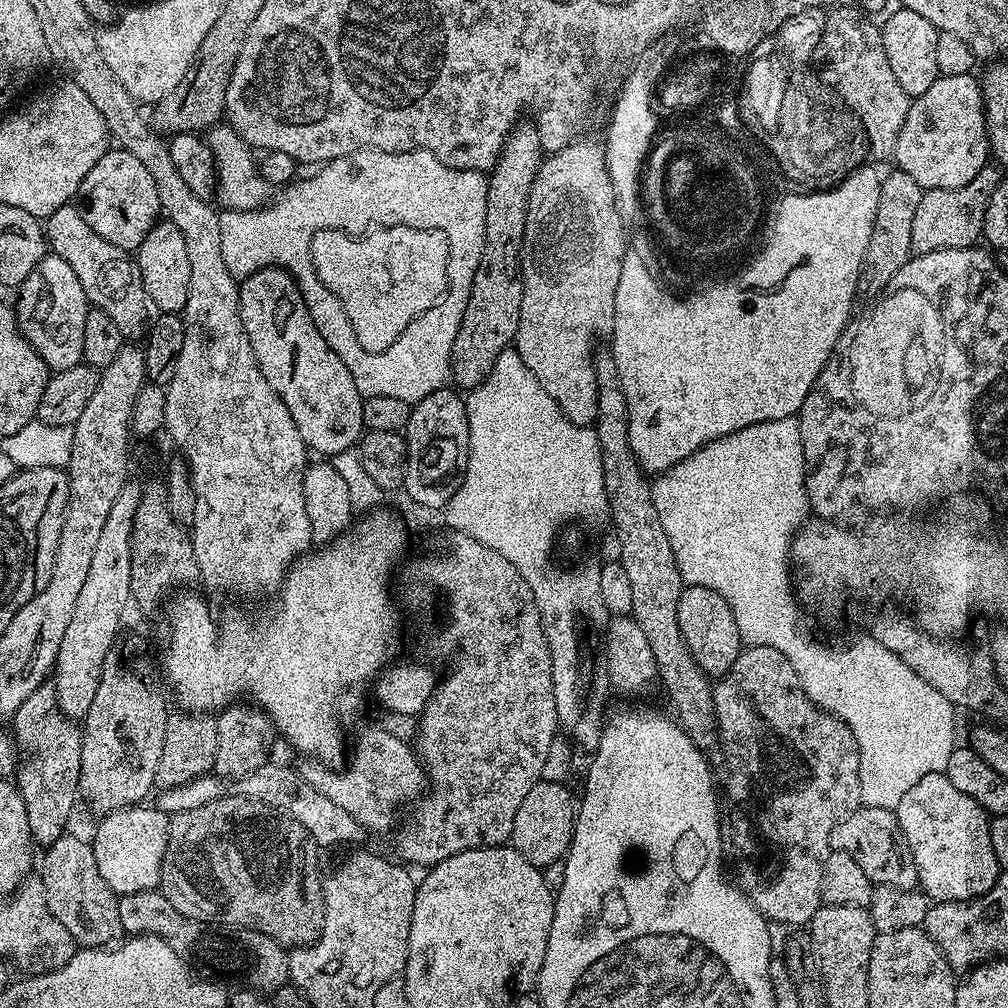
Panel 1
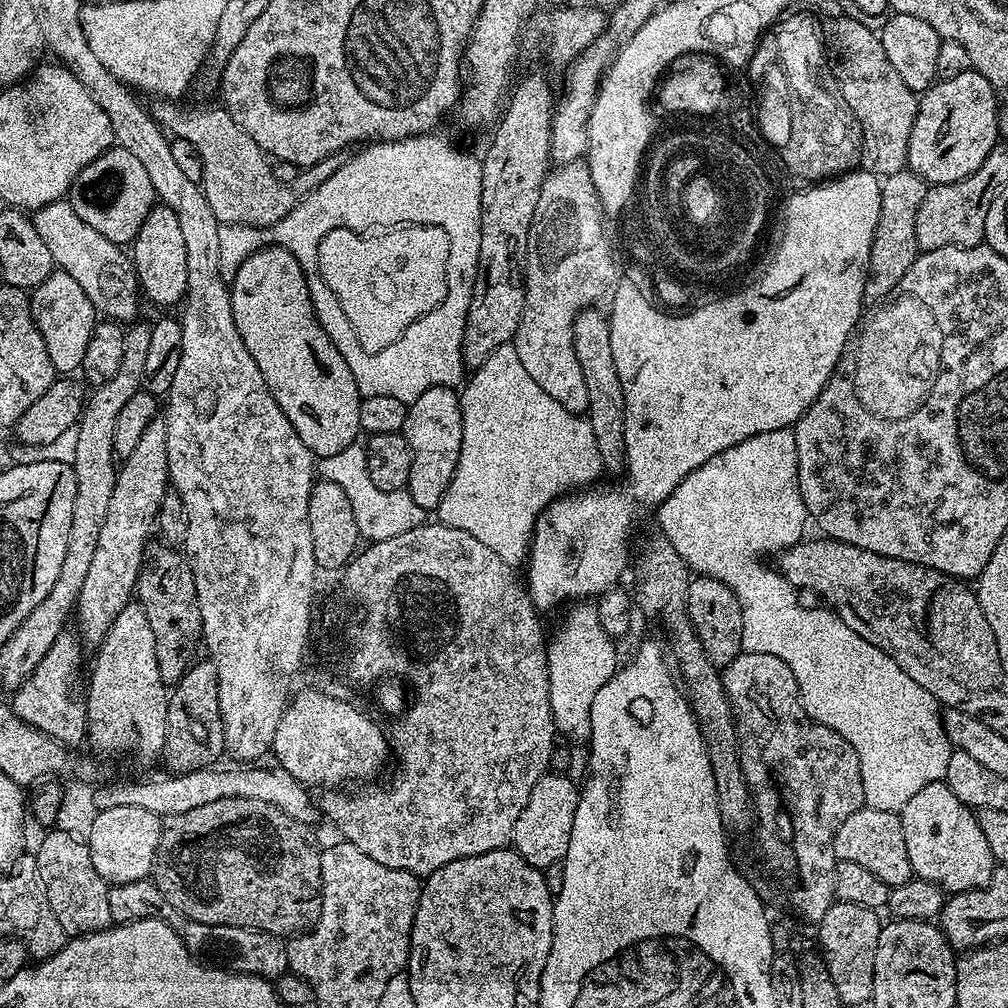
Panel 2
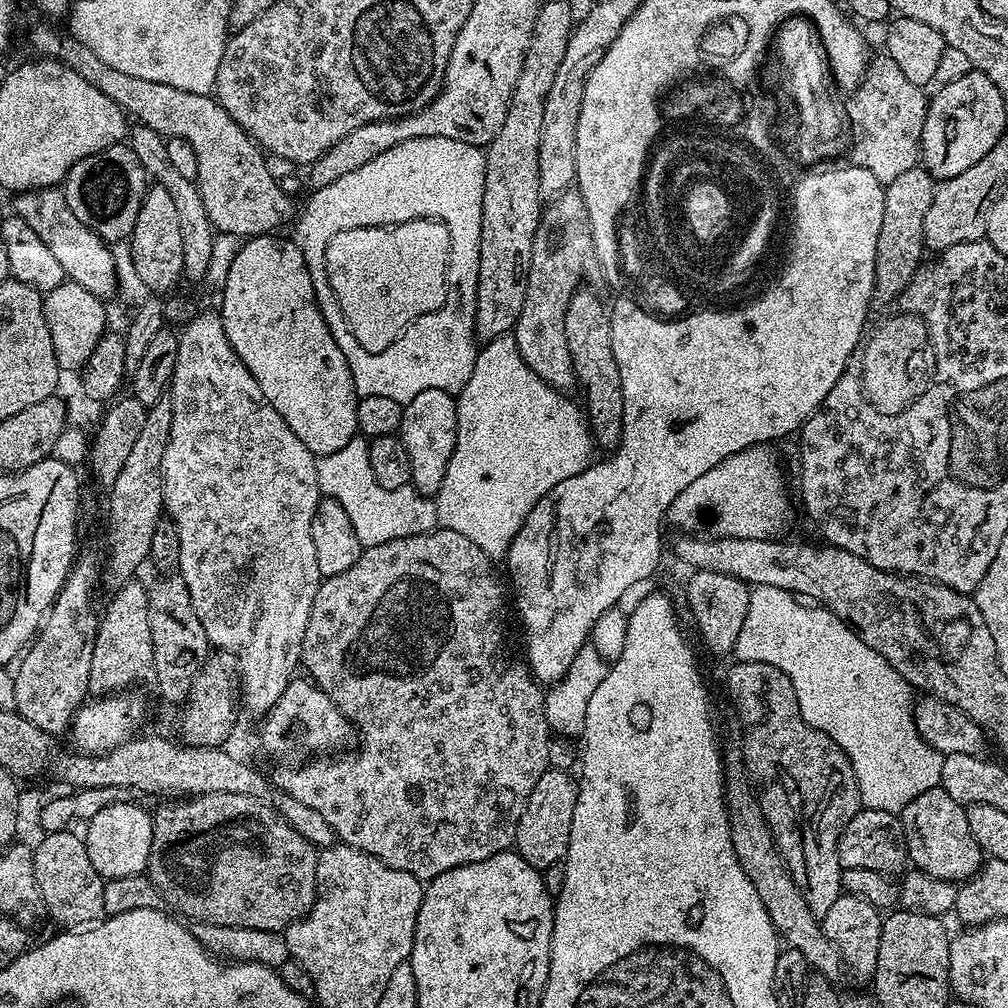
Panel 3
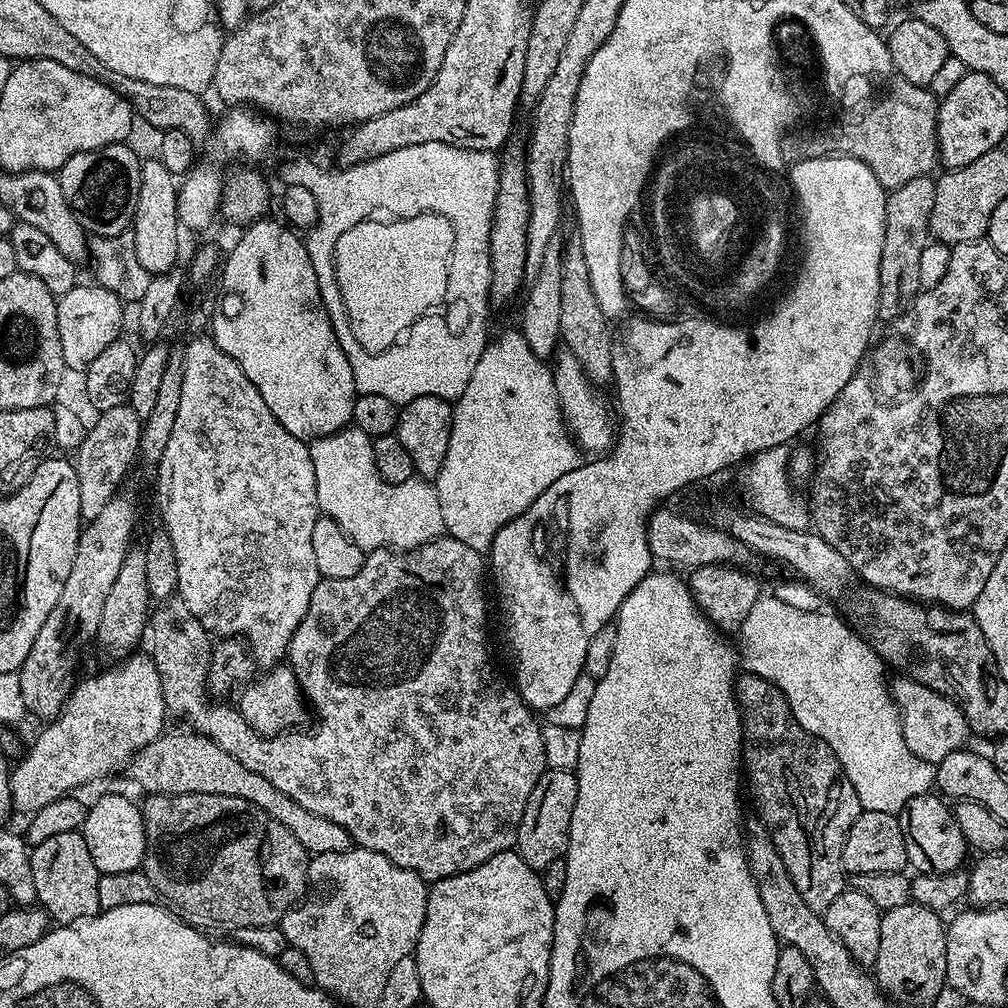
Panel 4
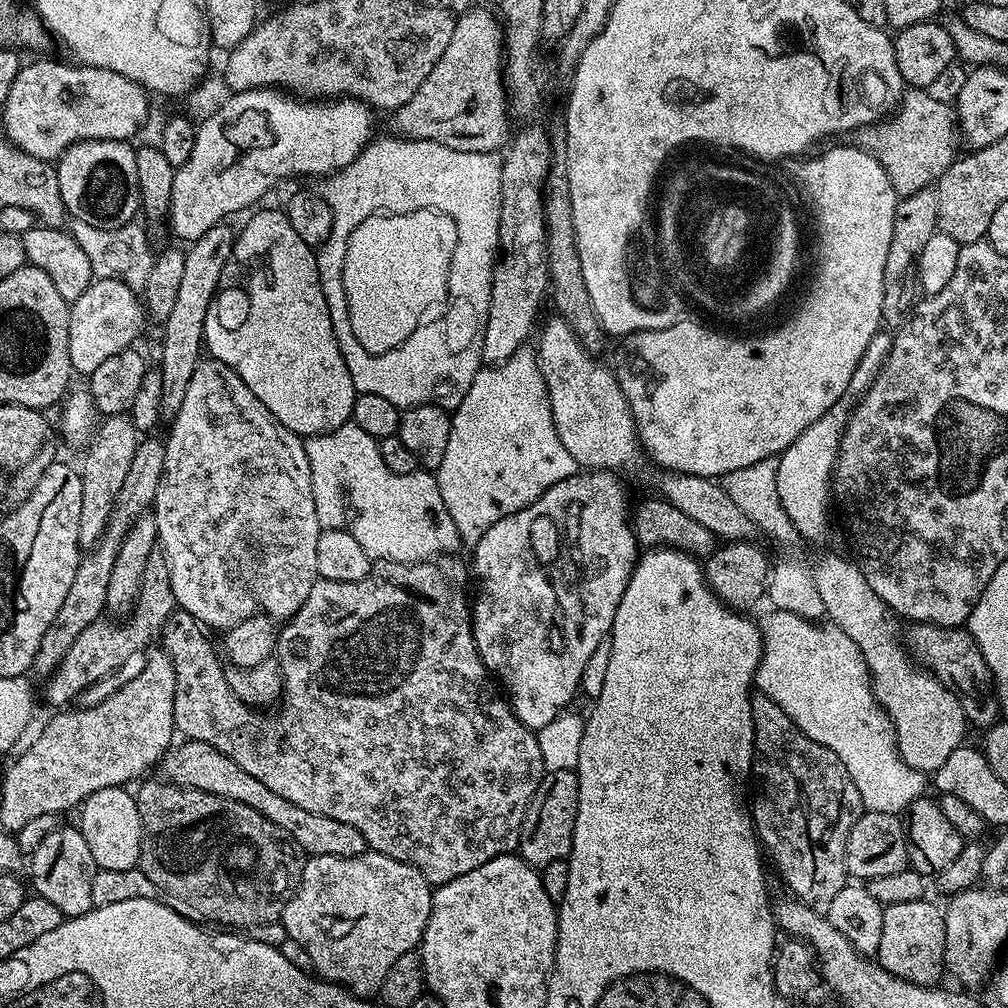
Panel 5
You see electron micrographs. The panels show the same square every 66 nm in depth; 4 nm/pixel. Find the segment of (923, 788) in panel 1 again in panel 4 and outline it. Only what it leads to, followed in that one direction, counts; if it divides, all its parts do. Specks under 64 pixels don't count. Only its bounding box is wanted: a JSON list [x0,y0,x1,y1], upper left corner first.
[898,792,970,873]

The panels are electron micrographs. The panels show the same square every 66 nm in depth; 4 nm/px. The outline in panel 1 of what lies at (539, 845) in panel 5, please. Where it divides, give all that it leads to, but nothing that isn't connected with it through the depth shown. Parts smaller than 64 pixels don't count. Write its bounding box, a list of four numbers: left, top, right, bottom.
[511,778,578,870]

